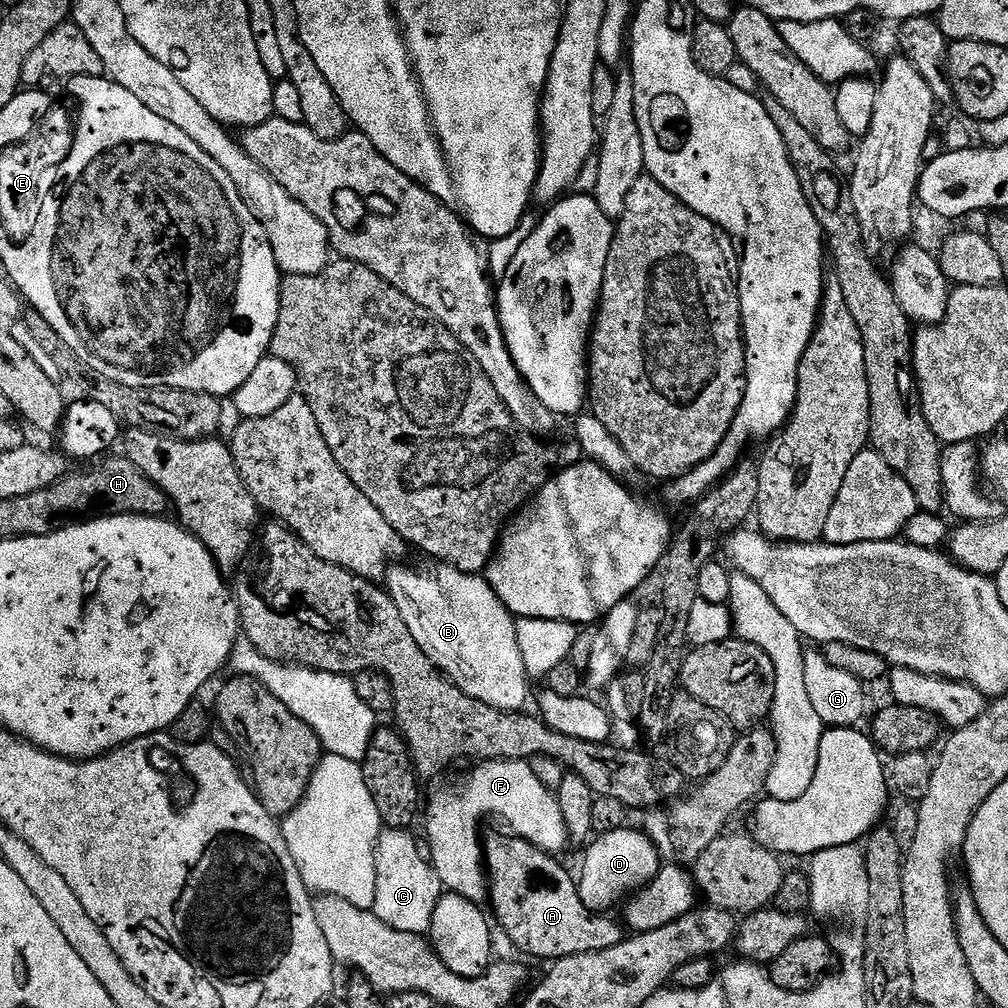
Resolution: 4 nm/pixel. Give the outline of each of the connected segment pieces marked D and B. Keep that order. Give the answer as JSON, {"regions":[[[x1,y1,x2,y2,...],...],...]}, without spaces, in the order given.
{"regions":[[[632,826,614,830,605,836,597,835,587,845,584,865,578,872,578,887,582,902,594,914,604,914,607,908,627,901,660,873,662,861,652,839]],[[392,566,386,573,386,591,394,606,398,606,402,622,410,626,414,642,422,646,426,658,430,658,430,662,467,696,503,712,519,712,525,707,523,704,528,700,530,679,523,665,522,650,516,641,516,620,483,575,459,572,457,568,447,566,436,566,433,572]]]}

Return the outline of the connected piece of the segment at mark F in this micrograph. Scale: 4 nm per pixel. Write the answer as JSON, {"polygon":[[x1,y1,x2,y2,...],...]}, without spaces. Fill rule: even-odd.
{"polygon":[[485,760,477,763,476,768,464,780,464,785,457,790,456,796,436,796,428,804,428,844,426,840,426,852,430,857,432,868,438,874,438,878,443,882,445,889,448,892,458,894,462,898,466,898,472,904,483,905,488,900,488,878,486,875,486,865,484,862,484,846,482,843,482,835,480,836,480,823,483,822,487,816,497,816,500,820,505,820,508,823,507,831,511,835,520,837,521,840,529,840,534,846,538,846,543,852,550,852,553,854,560,854,564,847,569,847,570,841,568,839,568,831,566,830,566,822,562,818,562,810,558,806,555,795,549,791,542,782,538,782,537,775,531,770,528,762,523,760]]}

